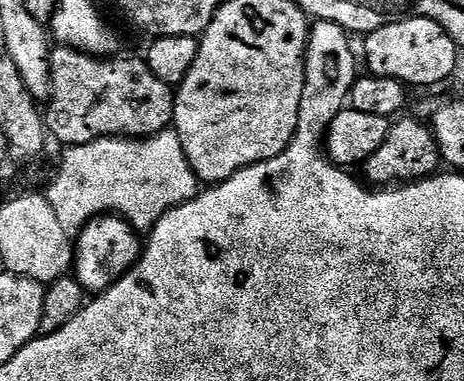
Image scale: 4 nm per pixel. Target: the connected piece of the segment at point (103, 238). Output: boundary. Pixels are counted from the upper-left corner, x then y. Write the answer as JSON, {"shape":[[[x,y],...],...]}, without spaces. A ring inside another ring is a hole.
{"shape":[[[117,214],[97,215],[87,222],[76,236],[72,272],[87,293],[101,294],[125,276],[138,261],[144,247],[139,233]]]}

